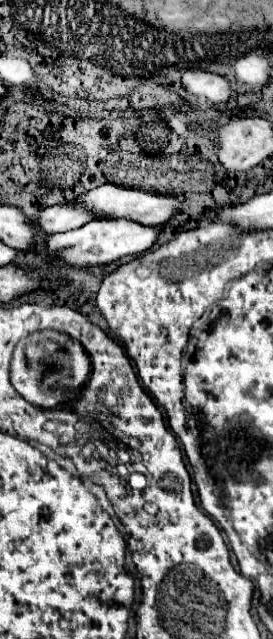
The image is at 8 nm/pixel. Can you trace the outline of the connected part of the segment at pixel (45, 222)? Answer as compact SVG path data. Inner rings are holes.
M63 204L63 206L51 206L51 208L41 210L39 226L47 234L55 234L55 232L67 232L67 230L81 228L83 224L97 220L97 218L99 214L95 214L93 210L87 210L77 204Z

